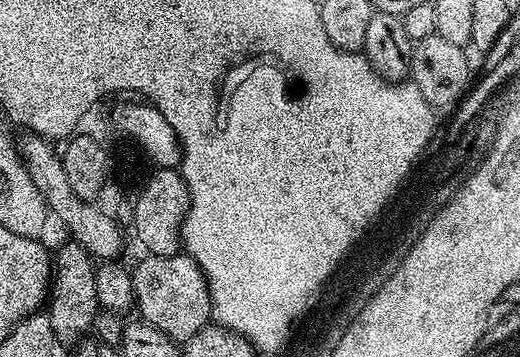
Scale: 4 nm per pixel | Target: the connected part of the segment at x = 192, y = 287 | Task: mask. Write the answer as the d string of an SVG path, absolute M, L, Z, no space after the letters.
M184 253L176 255L149 255L131 271L133 277L133 297L136 310L141 310L140 318L159 329L171 340L184 341L195 337L210 322L213 302L209 296L209 283L193 258Z

